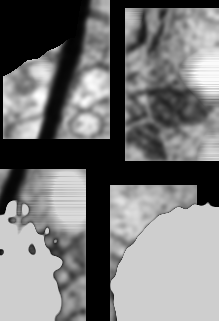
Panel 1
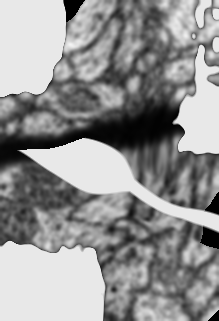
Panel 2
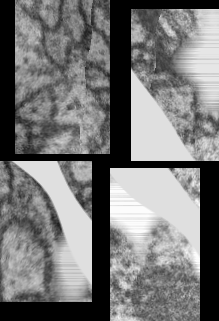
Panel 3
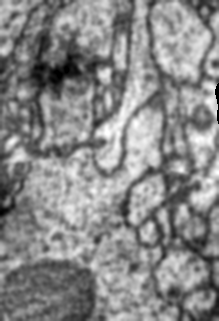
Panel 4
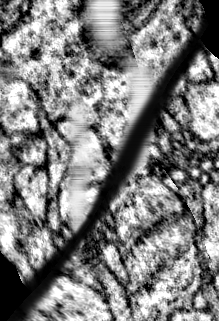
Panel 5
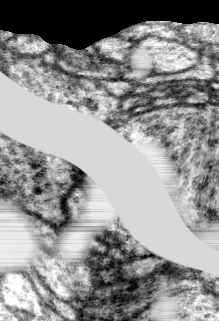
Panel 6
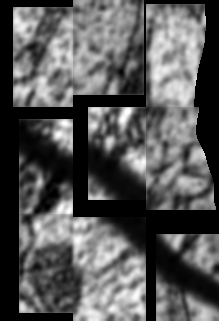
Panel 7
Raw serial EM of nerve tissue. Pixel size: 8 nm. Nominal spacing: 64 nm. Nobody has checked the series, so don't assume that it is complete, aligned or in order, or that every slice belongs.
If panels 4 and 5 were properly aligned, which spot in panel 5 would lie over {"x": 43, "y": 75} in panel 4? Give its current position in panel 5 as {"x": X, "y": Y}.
{"x": 174, "y": 217}

